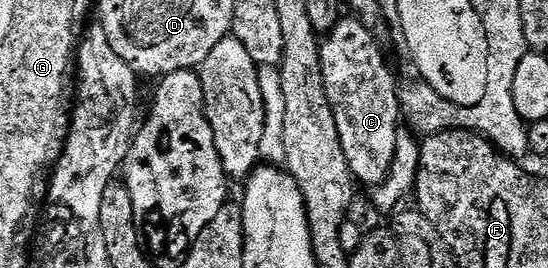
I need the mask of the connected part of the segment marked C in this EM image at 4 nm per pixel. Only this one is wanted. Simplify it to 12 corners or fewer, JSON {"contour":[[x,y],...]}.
{"contour":[[341,18],[322,81],[357,180],[392,169],[398,79],[377,36]]}

